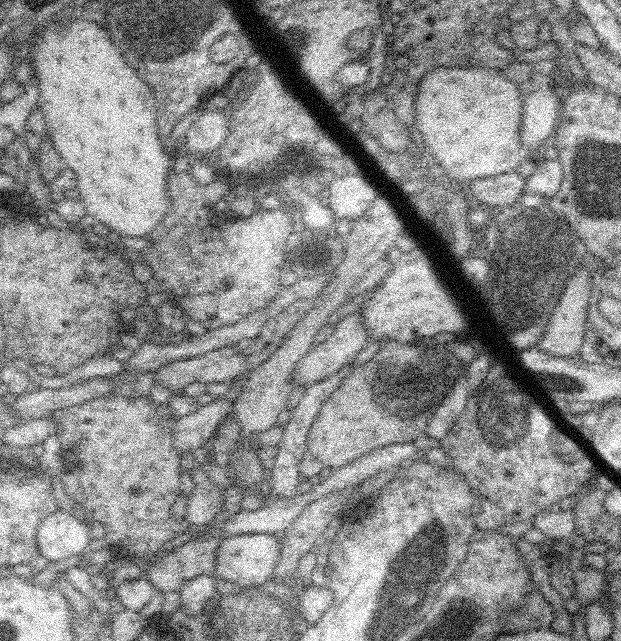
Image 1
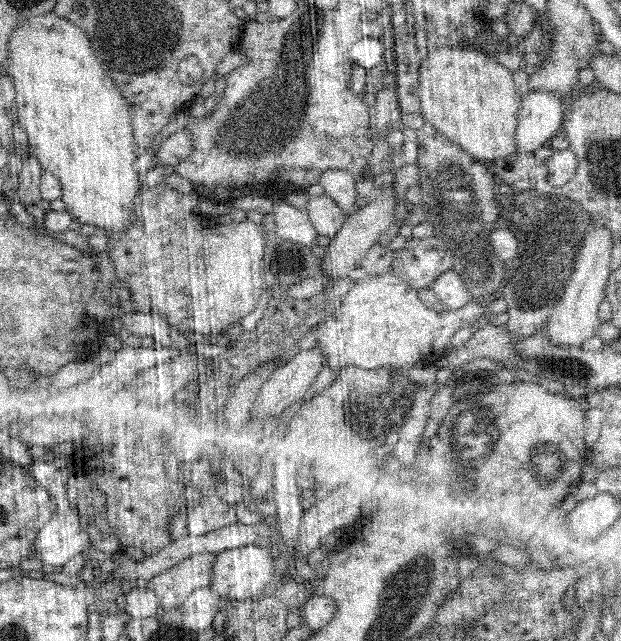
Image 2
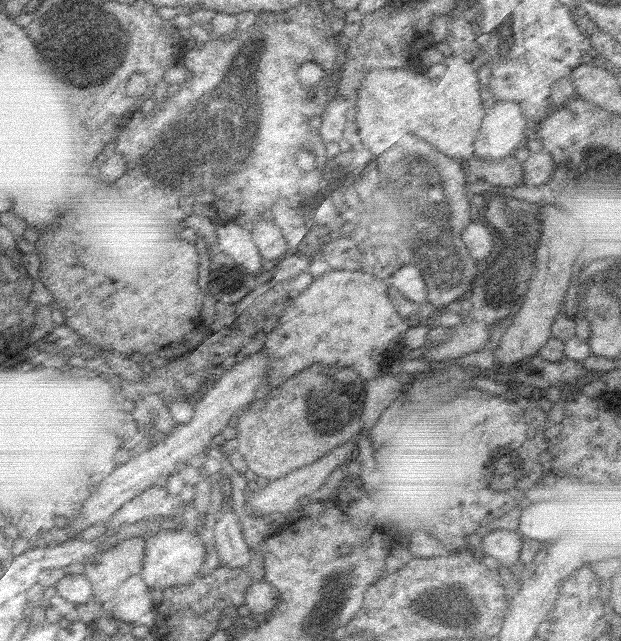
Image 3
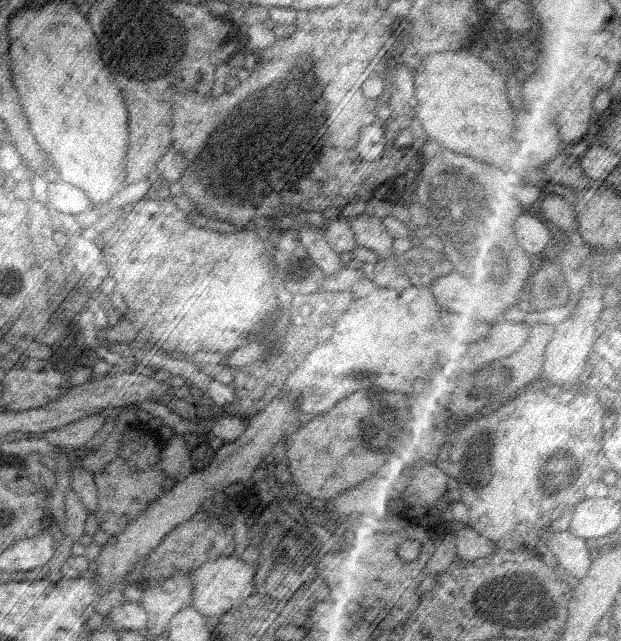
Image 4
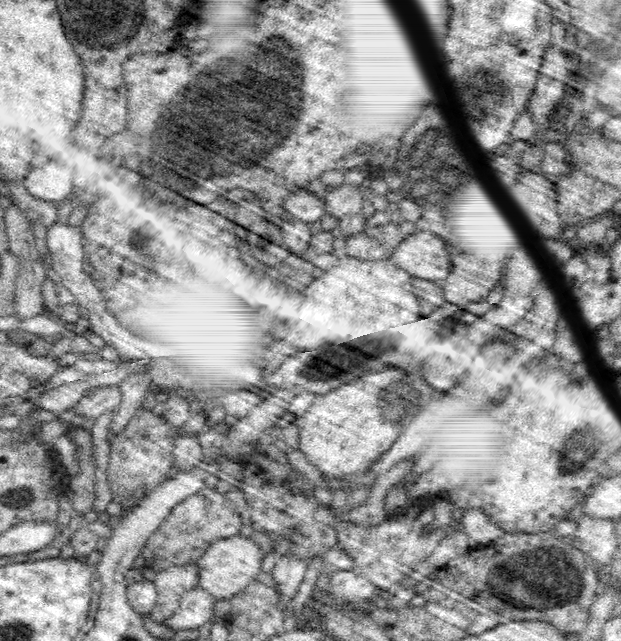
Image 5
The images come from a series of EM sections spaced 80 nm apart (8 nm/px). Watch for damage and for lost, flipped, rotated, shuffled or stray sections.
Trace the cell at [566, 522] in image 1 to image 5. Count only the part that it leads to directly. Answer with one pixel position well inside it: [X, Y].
[596, 537]

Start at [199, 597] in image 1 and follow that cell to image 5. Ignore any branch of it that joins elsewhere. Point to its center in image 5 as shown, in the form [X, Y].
[197, 609]

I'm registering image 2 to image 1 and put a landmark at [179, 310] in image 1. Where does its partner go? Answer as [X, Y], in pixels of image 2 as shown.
[163, 314]

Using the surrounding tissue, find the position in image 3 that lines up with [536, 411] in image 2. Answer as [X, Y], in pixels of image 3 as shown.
[494, 410]

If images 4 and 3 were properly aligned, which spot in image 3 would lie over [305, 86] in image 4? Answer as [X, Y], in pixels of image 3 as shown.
[242, 96]

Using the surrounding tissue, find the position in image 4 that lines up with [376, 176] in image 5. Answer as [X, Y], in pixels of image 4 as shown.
[404, 212]

